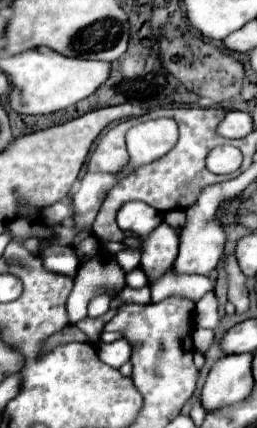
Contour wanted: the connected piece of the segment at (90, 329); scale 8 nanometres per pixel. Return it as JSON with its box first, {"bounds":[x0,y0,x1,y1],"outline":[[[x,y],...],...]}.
{"bounds":[75,310,117,342],"outline":[[[109,310],[107,314],[103,314],[103,316],[99,316],[99,318],[83,318],[83,320],[79,320],[75,326],[79,328],[79,330],[83,330],[89,338],[91,338],[91,342],[95,342],[97,338],[99,338],[99,332],[103,330],[103,326],[113,318],[117,314],[117,310]]]}

